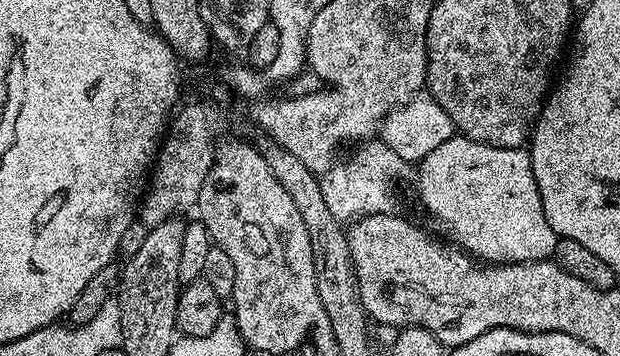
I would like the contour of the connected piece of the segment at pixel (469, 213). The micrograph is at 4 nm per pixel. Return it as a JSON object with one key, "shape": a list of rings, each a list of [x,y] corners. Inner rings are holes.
{"shape":[[[455,135],[447,139],[447,143],[439,143],[439,147],[423,158],[416,169],[417,193],[421,196],[422,207],[441,224],[442,231],[458,250],[478,262],[492,263],[494,266],[536,261],[550,256],[549,226],[540,220],[532,221],[533,209],[535,213],[535,186],[533,168],[529,165],[529,155],[524,148],[487,145],[464,135]]]}

